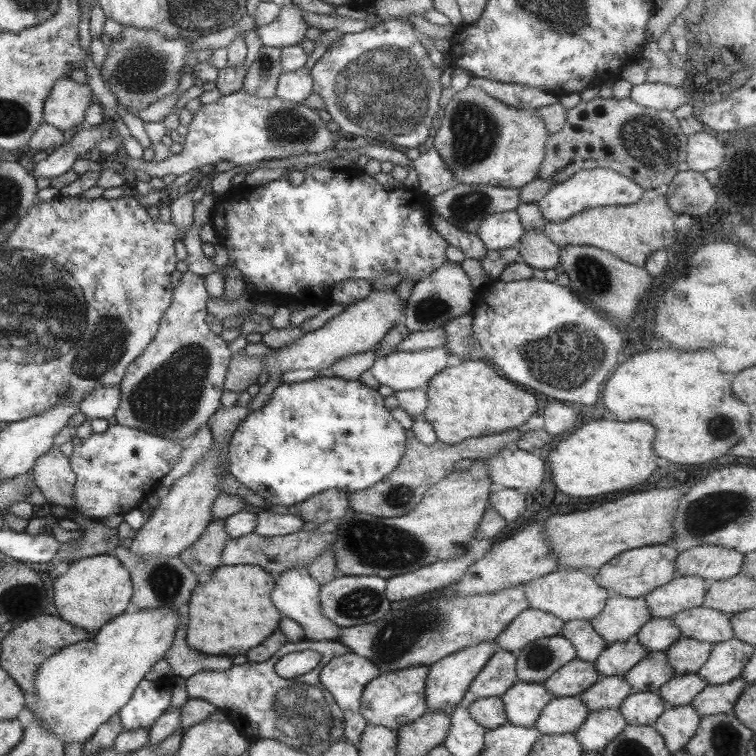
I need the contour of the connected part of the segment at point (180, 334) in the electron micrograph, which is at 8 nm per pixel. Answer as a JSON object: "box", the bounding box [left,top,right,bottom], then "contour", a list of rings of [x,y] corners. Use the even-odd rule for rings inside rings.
{"box":[114,271,232,447],"contour":[[[185,271],[179,284],[172,288],[171,304],[159,319],[159,327],[153,341],[125,369],[125,374],[118,385],[120,401],[114,414],[117,424],[177,441],[184,447],[199,427],[205,425],[207,419],[219,408],[225,372],[232,358],[227,342],[220,336],[215,336],[204,322],[208,314],[206,311],[208,300],[209,294],[205,290],[204,277]]]}

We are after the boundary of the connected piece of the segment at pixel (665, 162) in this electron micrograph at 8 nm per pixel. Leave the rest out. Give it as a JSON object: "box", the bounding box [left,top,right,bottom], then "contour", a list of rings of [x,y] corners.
{"box":[536,96,687,190],"contour":[[[597,96],[587,102],[579,101],[573,108],[567,109],[563,127],[547,136],[545,157],[537,169],[536,178],[560,183],[578,170],[603,168],[626,176],[644,190],[651,190],[670,183],[679,171],[685,169],[686,157],[687,138],[679,128],[679,120],[671,112],[639,106],[627,97],[615,99]]]}

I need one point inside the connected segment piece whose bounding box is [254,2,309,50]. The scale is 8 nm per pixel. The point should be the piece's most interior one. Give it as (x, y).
(287, 28)

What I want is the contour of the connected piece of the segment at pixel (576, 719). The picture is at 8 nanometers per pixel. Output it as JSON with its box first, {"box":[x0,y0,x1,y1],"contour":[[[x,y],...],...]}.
{"box":[533,697,587,735],"contour":[[[579,697],[552,698],[541,709],[533,727],[541,735],[574,734],[587,715],[587,707]]]}

